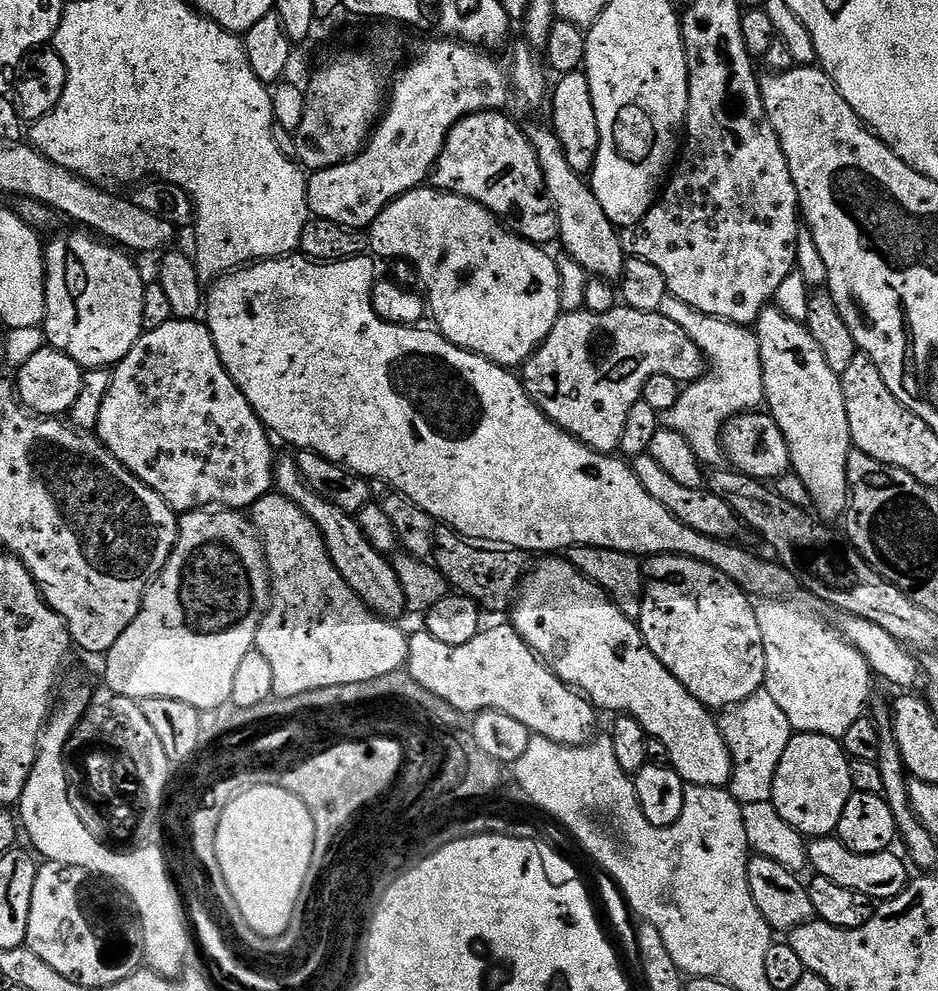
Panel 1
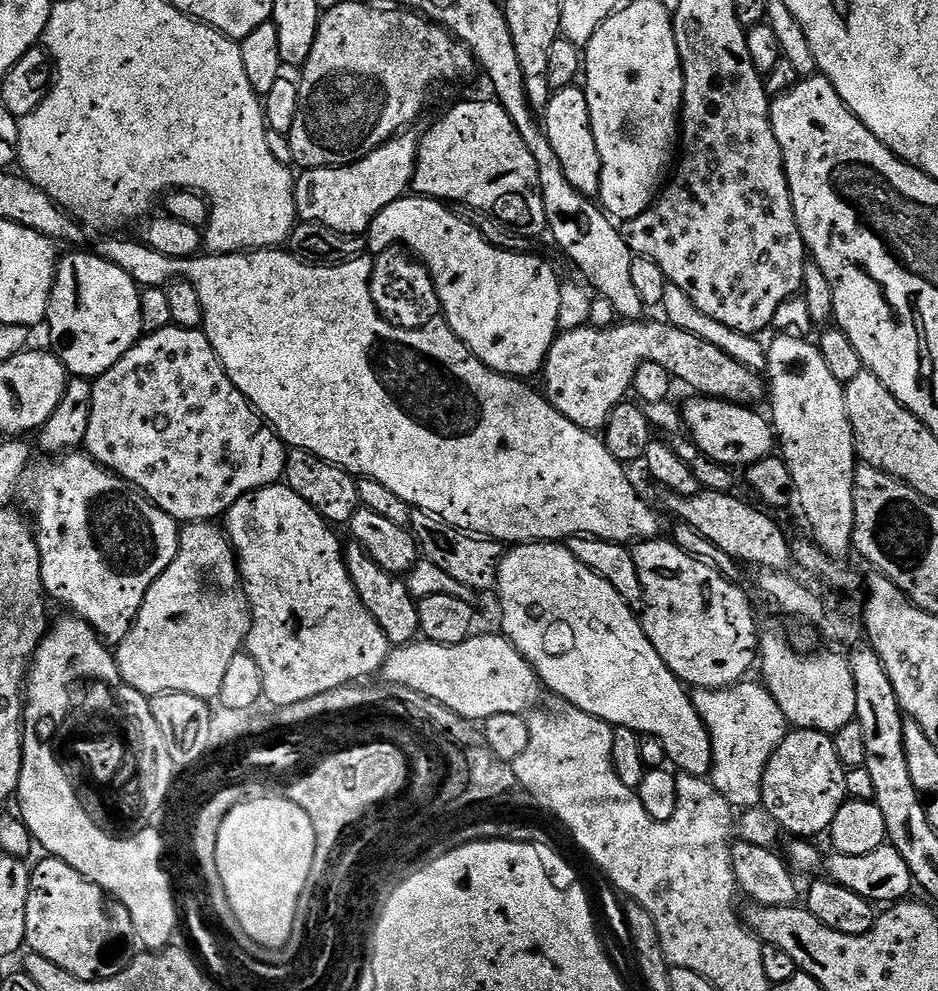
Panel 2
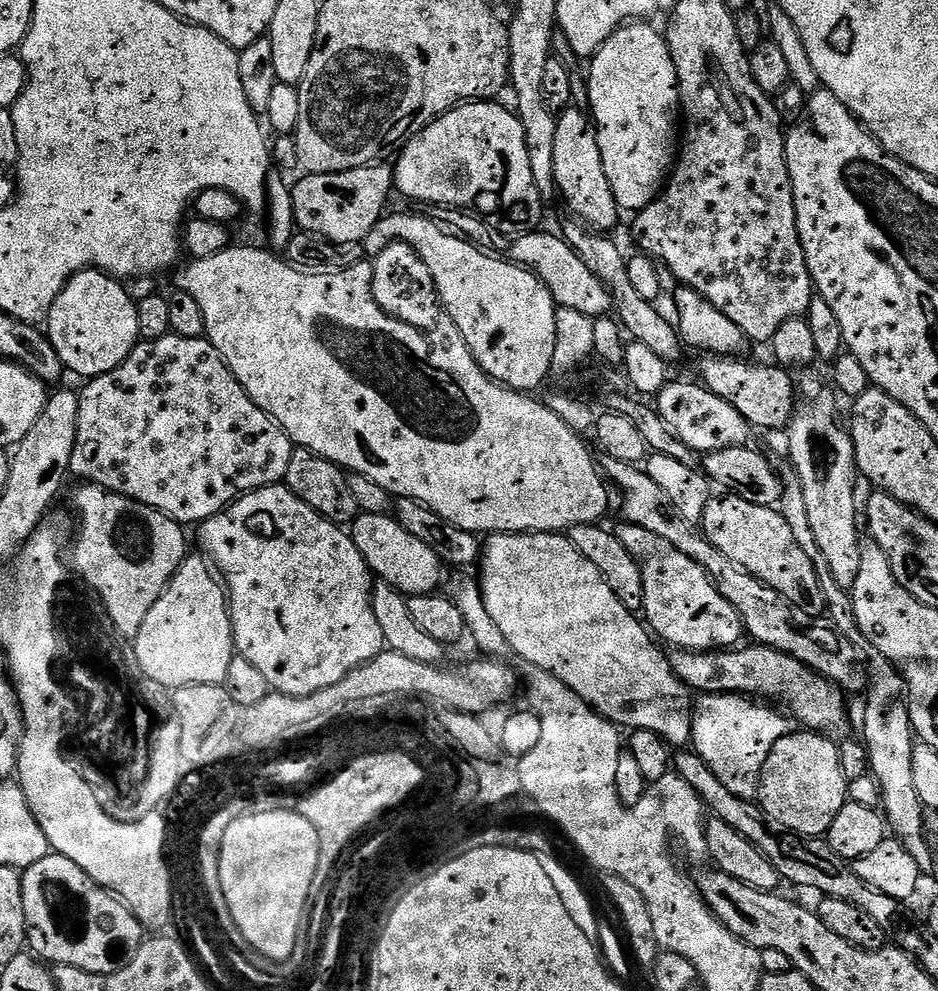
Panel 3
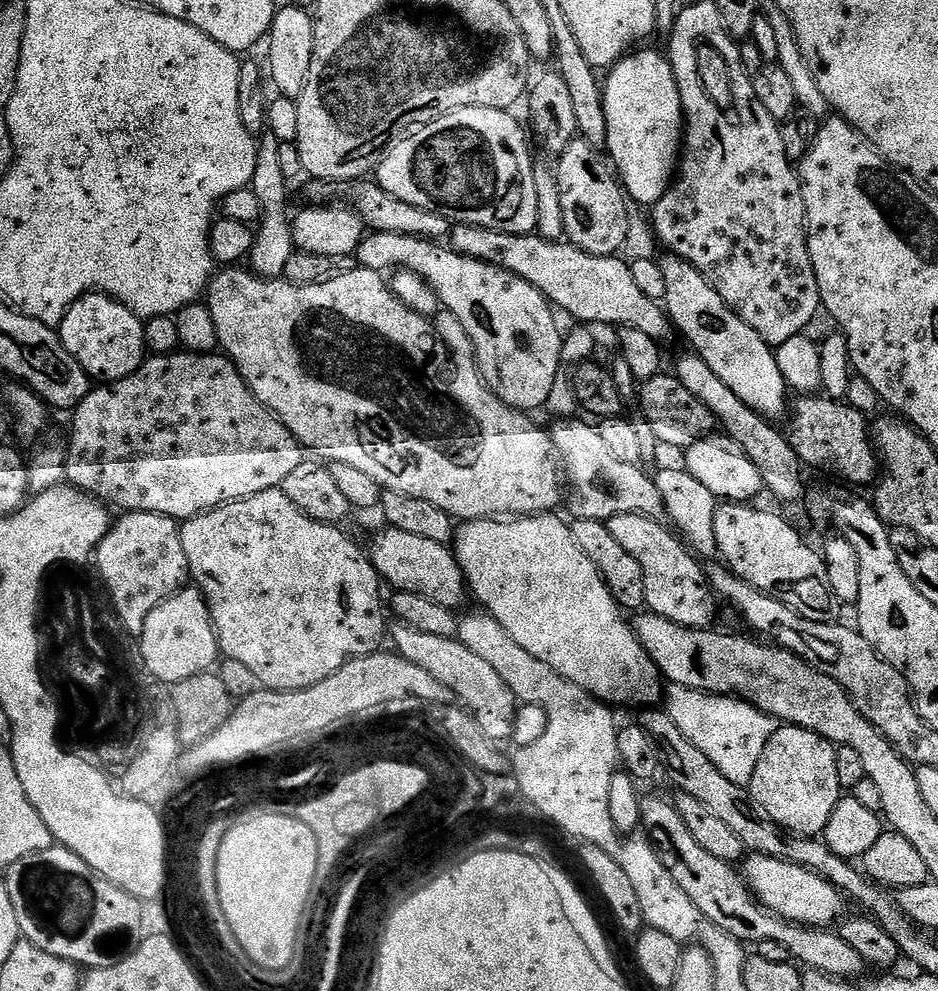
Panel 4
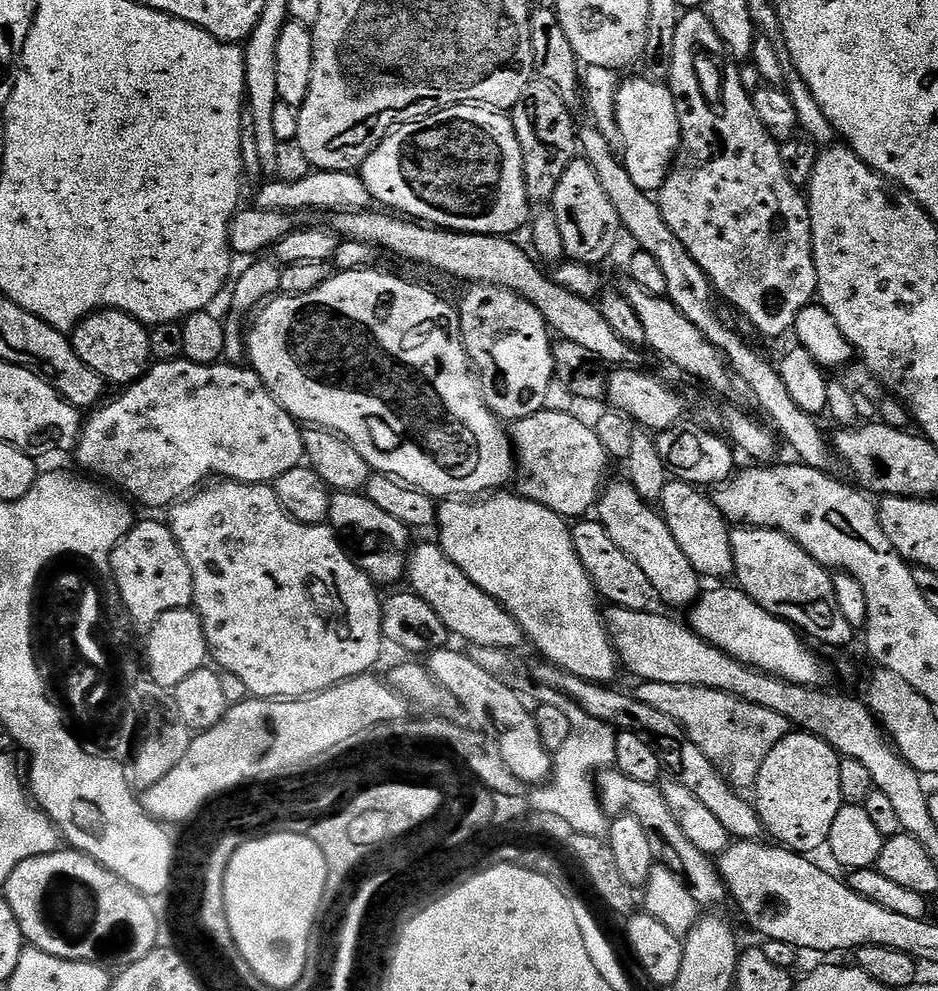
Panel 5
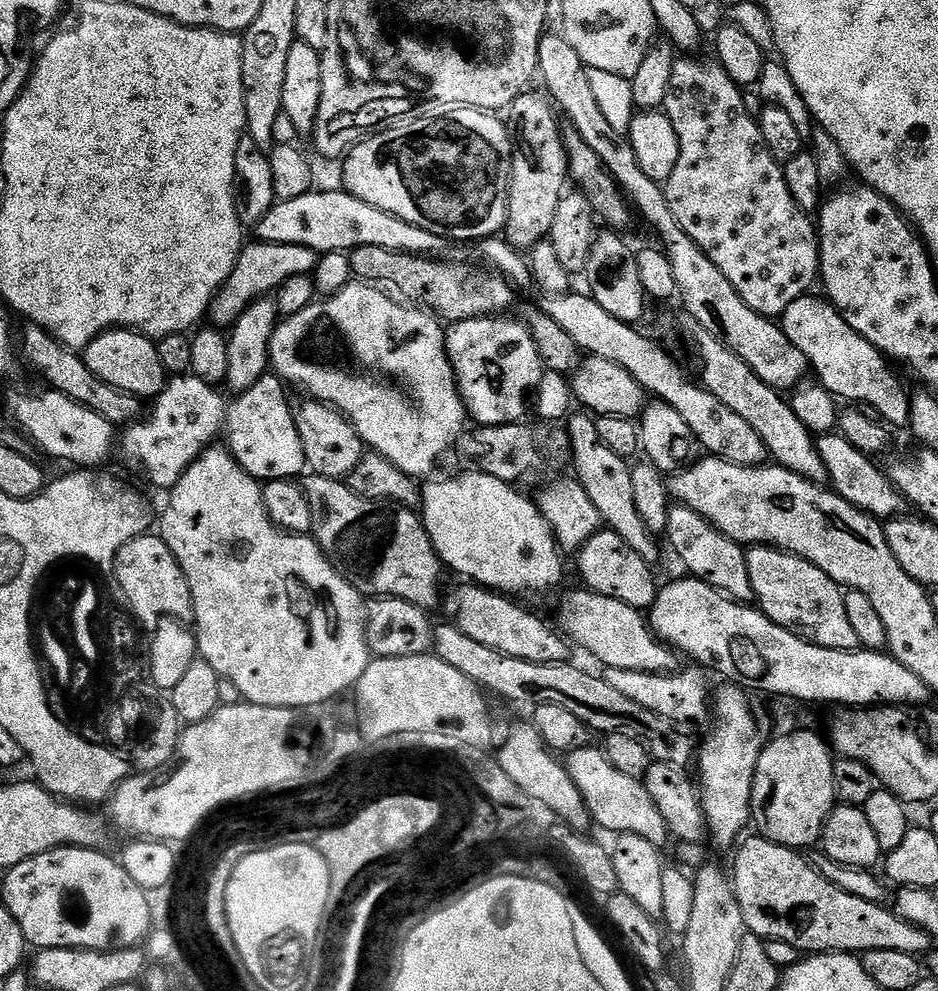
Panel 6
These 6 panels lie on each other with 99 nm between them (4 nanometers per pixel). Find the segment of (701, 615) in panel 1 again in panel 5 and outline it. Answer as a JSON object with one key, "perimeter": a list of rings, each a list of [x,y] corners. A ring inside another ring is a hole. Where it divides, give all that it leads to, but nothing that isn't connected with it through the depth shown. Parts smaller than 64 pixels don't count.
{"perimeter":[[[629,479],[605,483],[594,512],[610,538],[614,538],[614,542],[618,542],[618,546],[638,562],[642,574],[646,574],[649,589],[655,595],[657,592],[668,604],[686,606],[695,601],[702,588],[701,577],[694,566],[690,566],[690,558],[682,554],[678,542],[674,542],[674,534],[670,534],[670,526],[666,526],[663,515],[647,500],[640,499],[638,490]]]}

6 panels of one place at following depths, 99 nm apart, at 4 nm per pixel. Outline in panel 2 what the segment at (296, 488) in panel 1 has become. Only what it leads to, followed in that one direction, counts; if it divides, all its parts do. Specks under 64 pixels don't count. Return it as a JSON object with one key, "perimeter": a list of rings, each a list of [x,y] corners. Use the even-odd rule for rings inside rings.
{"perimeter":[[[355,542],[345,547],[344,561],[347,572],[367,612],[379,622],[380,629],[386,634],[391,645],[398,646],[413,643],[419,635],[417,601],[411,595],[407,583],[397,575],[382,570],[363,547]]]}

